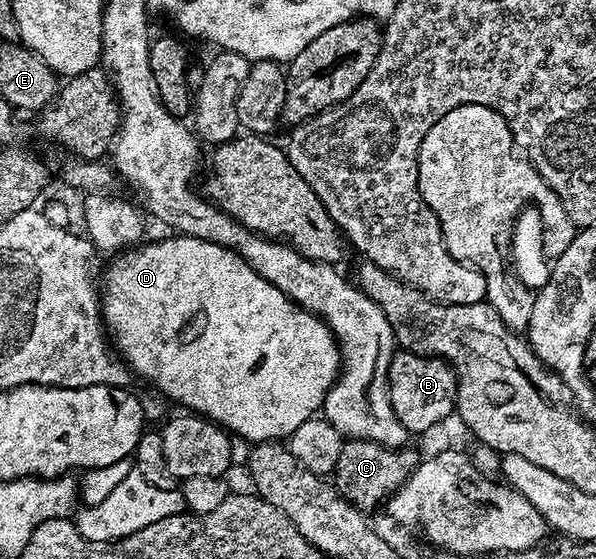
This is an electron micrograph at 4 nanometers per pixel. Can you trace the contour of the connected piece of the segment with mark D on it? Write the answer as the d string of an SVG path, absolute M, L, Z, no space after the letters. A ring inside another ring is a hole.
M170 234L167 240L154 240L151 244L143 243L133 250L115 255L111 260L114 261L106 272L106 285L103 283L100 288L102 318L113 347L126 361L126 367L135 377L143 376L148 383L155 384L168 399L183 404L186 407L183 409L204 416L235 437L243 436L254 444L285 441L294 433L296 426L300 426L306 420L315 419L316 413L323 407L325 396L340 375L342 354L338 350L338 342L334 339L330 327L319 316L314 316L288 299L280 289L272 286L272 282L260 278L239 252L195 236Z

